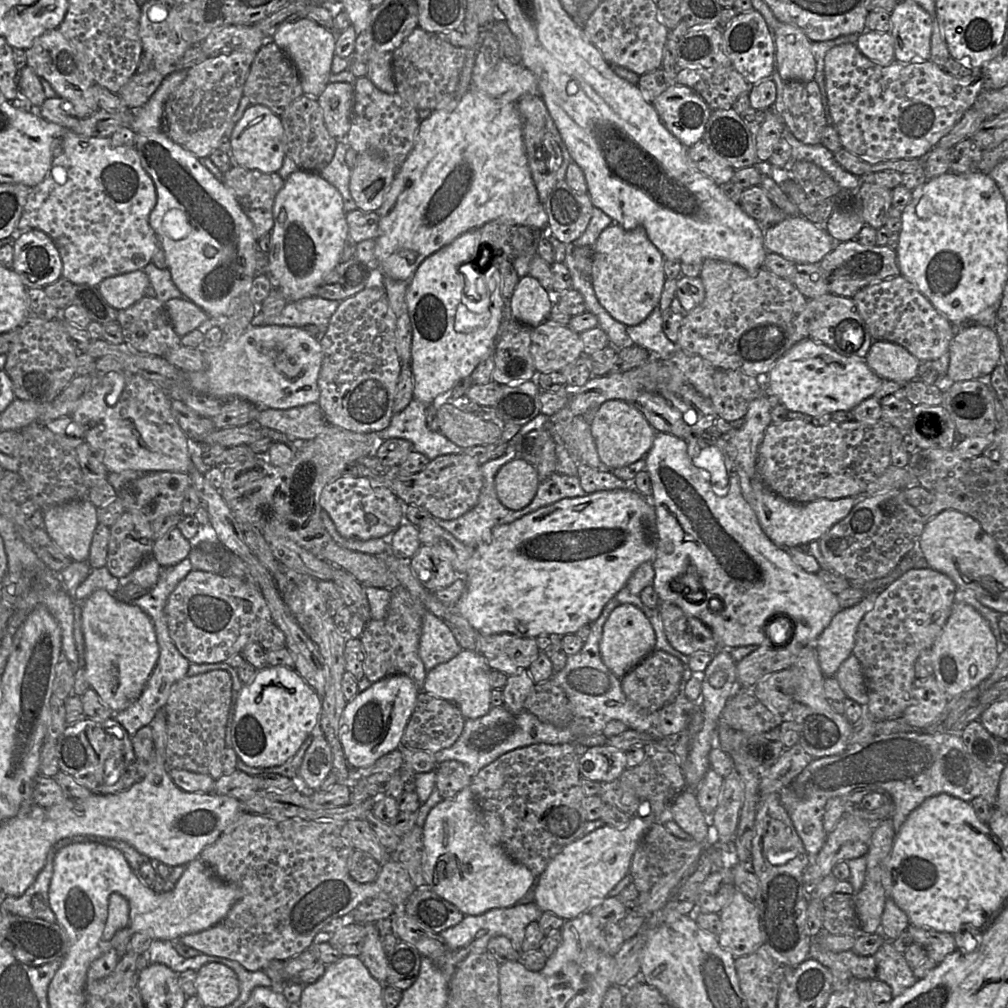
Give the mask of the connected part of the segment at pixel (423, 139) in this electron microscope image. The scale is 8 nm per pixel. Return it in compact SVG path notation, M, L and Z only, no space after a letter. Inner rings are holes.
M493 36L481 39L472 70L470 89L458 99L421 121L417 141L398 169L386 198L377 210L380 221L375 254L379 271L389 278L408 282L428 256L460 235L484 224L501 220L545 229L548 216L532 178L523 139L517 102L502 101L480 90L482 79L500 60L498 42Z

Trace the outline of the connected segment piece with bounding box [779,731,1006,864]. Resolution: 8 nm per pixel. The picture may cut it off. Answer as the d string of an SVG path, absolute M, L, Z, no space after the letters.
M917 731L877 734L866 742L848 746L841 754L812 760L789 786L779 792L779 798L803 843L809 863L815 864L815 857L828 836L823 816L830 798L839 797L853 807L869 793L888 795L894 804L892 820L896 836L912 811L926 799L942 793L966 802L981 797L996 807L1005 765L1005 761L981 762L972 756L960 736L952 734Z

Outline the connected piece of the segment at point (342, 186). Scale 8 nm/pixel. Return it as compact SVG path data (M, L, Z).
M346 137L345 139L339 139L331 162L319 172L324 179L333 184L341 193L346 213L358 209L349 188L352 170L345 160L348 149L349 145Z

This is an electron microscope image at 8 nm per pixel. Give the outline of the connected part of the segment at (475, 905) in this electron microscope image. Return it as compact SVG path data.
M470 786L463 788L453 798L438 803L423 826L423 874L430 889L455 905L465 916L515 906L533 886L535 876L508 856L502 846L502 834L501 818L479 808Z

